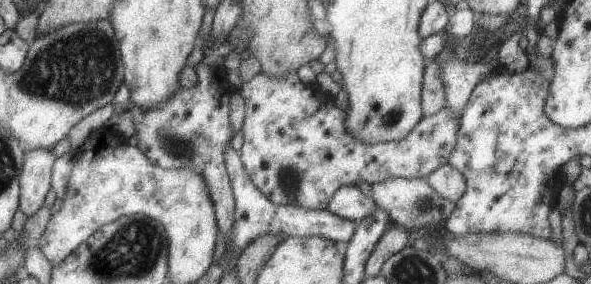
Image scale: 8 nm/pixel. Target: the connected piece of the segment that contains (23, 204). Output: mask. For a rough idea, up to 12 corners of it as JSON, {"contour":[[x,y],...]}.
{"contour":[[52,148],[23,154],[19,210],[30,217],[50,190]]}

